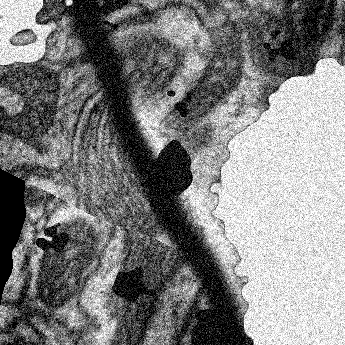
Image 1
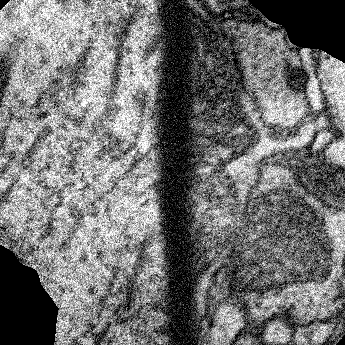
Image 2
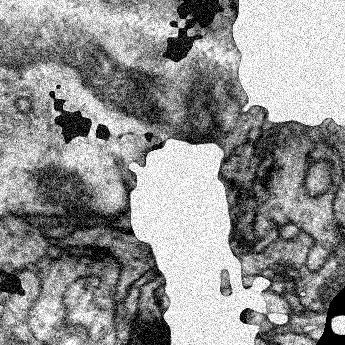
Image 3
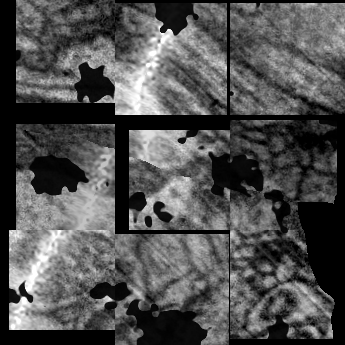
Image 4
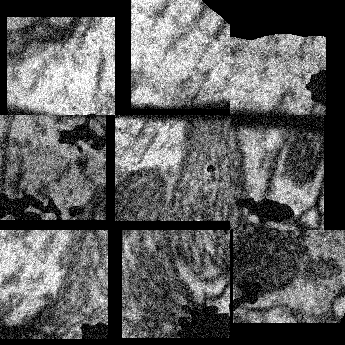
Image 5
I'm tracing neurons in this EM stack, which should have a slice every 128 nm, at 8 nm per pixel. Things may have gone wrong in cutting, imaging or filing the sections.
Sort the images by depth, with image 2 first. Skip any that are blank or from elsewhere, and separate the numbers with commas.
2, 5, 1, 4, 3

